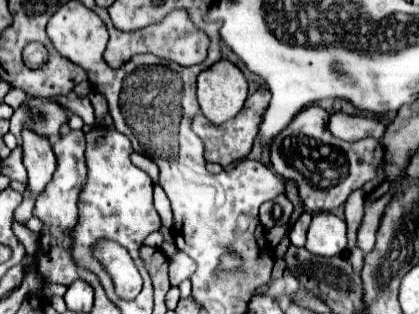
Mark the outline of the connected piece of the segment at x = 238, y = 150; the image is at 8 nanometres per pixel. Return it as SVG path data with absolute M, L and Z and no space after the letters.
M260 87L258 91L254 91L254 93L246 99L246 103L244 103L240 115L236 115L236 119L230 119L228 123L214 125L214 123L210 123L202 113L196 115L194 121L192 121L192 129L194 129L194 133L204 141L206 161L218 163L218 165L222 165L222 167L230 167L230 165L234 165L234 163L246 159L248 153L250 153L250 149L252 149L254 137L256 137L256 133L258 133L258 125L260 125L260 121L262 121L262 113L264 113L266 107L268 107L268 101L270 101L270 91L268 91L266 87Z

